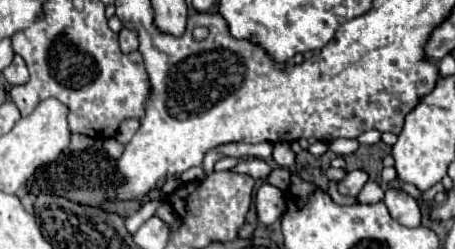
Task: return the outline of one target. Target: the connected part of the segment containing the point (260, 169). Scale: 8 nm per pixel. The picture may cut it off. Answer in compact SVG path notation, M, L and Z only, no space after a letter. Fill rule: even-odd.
M244 159L238 165L234 165L230 171L232 173L246 173L246 175L250 175L254 179L258 179L258 177L264 179L270 173L270 167L262 159Z

